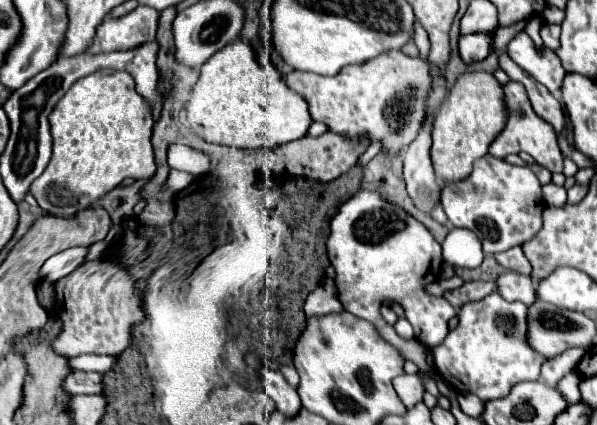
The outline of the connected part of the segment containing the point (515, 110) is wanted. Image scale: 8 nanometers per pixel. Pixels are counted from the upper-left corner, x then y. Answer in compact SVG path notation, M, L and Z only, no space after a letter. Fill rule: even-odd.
M507 82L505 84L505 108L507 108L505 130L499 132L499 136L491 142L489 154L493 154L495 158L505 158L507 154L527 152L535 158L537 164L541 164L549 172L561 172L563 170L563 156L561 156L559 146L557 146L555 130L551 124L547 124L543 118L539 118L535 114L533 106L529 104L529 98L527 98L523 84L519 84L519 82Z

